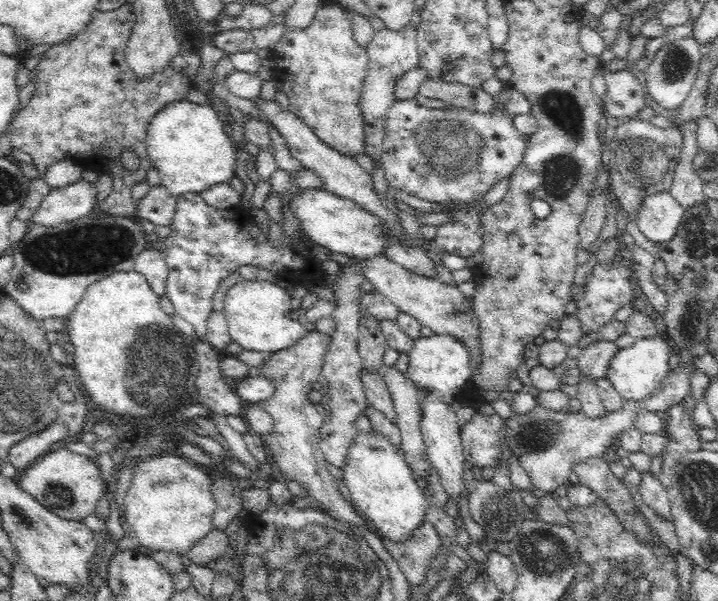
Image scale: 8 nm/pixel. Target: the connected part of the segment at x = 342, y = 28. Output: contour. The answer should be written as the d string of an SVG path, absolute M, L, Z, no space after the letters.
M342 5L320 7L308 27L285 31L281 37L276 49L270 52L270 57L275 60L275 62L272 62L271 81L274 85L283 85L283 90L289 98L289 110L292 111L296 117L300 118L305 125L308 125L312 129L312 132L320 138L324 144L328 145L329 148L336 149L337 152L344 153L350 157L352 157L353 154L364 154L363 117L358 104L359 96L363 88L363 78L367 73L368 55L367 50L360 47L352 36L351 21L346 9L344 9Z

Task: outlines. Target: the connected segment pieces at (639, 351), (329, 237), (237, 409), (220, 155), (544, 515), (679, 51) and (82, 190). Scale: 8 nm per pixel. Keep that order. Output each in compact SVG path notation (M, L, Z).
M660 337L635 339L630 346L619 348L610 359L605 378L624 400L646 400L667 378L670 372L668 365L670 353Z
M308 189L294 196L289 207L294 217L298 217L308 238L336 255L368 260L384 252L388 239L383 226L375 216L350 199L340 198L324 189Z
M195 334L192 336L192 340L195 344L196 354L199 362L199 374L196 380L195 386L199 392L199 401L210 407L214 413L220 413L220 415L230 416L230 414L243 415L244 401L239 398L239 395L232 391L231 381L223 378L222 372L219 368L219 358L222 356L222 352L213 348L213 346L205 339L198 338Z
M179 100L170 102L161 108L148 125L146 148L152 167L161 177L162 186L166 187L173 198L182 193L201 193L220 183L229 182L235 176L235 153L224 131L223 121L210 105Z
M519 490L518 493L521 496L522 504L527 506L529 515L547 524L570 527L567 512L554 503L553 495L541 499L525 490Z
M684 38L677 42L666 43L656 54L656 58L640 76L645 90L658 106L671 111L678 108L688 96L696 80L701 62L701 46L694 38Z
M81 180L70 186L51 188L29 223L49 227L75 221L91 212L95 196L96 189Z

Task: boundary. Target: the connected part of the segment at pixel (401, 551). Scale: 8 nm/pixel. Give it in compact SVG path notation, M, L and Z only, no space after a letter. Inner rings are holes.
M427 520L414 532L414 536L402 544L396 544L381 536L384 548L390 553L404 574L409 585L419 585L424 580L425 570L437 556L442 538Z

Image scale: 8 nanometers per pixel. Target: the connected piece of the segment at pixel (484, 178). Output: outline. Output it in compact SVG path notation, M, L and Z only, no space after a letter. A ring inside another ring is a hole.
M517 90L506 101L493 106L491 113L472 109L442 106L440 109L420 106L414 99L395 99L387 110L381 166L389 186L404 192L406 199L417 198L435 203L470 203L490 192L500 180L508 178L522 162L527 138L514 126L514 118L529 112L527 98Z

